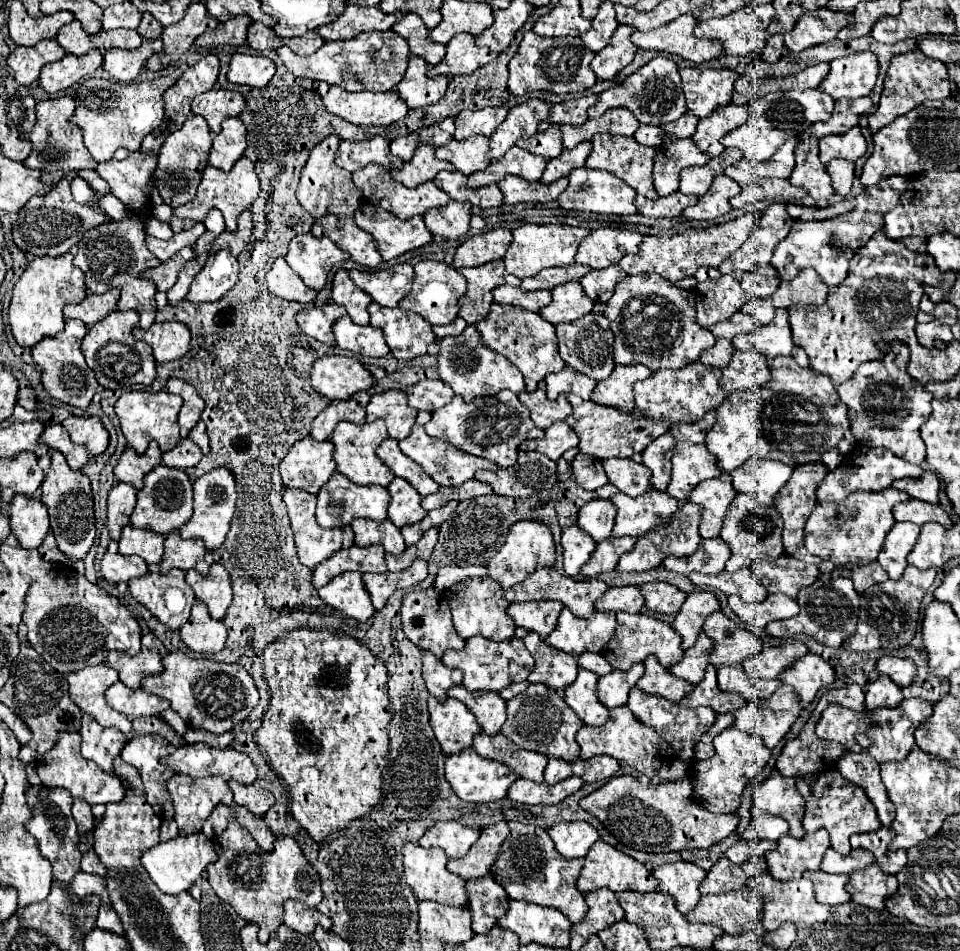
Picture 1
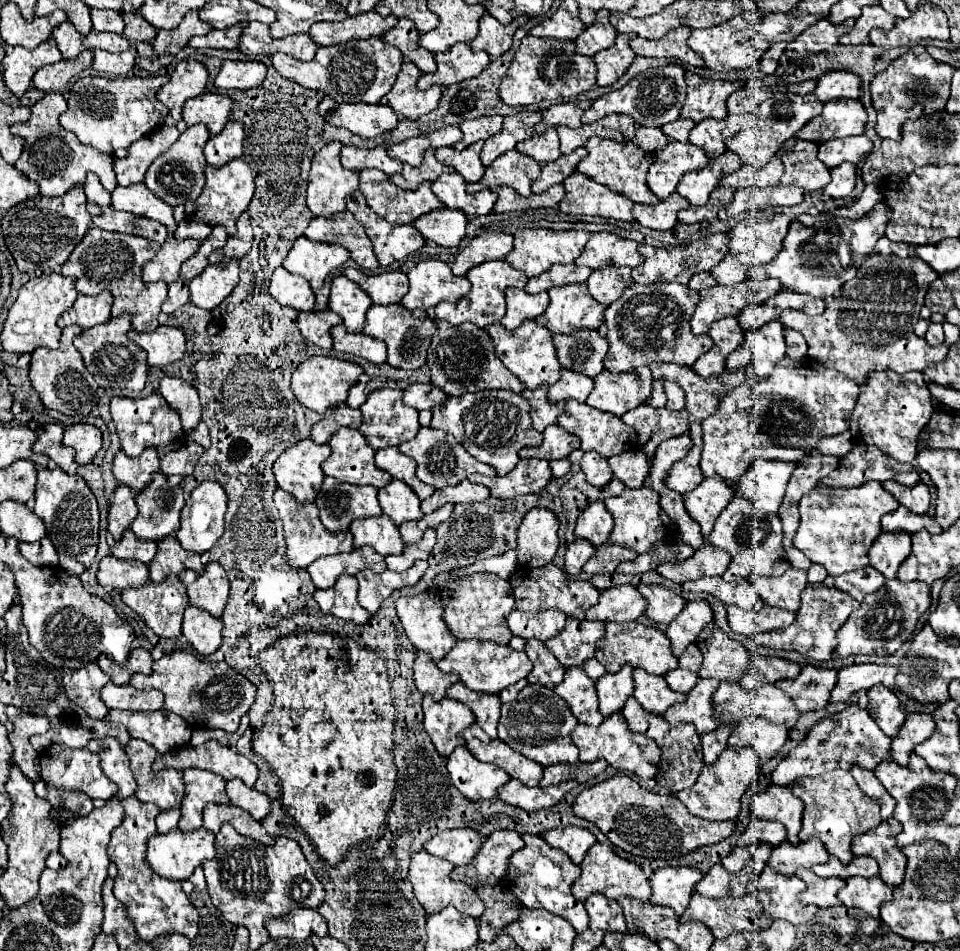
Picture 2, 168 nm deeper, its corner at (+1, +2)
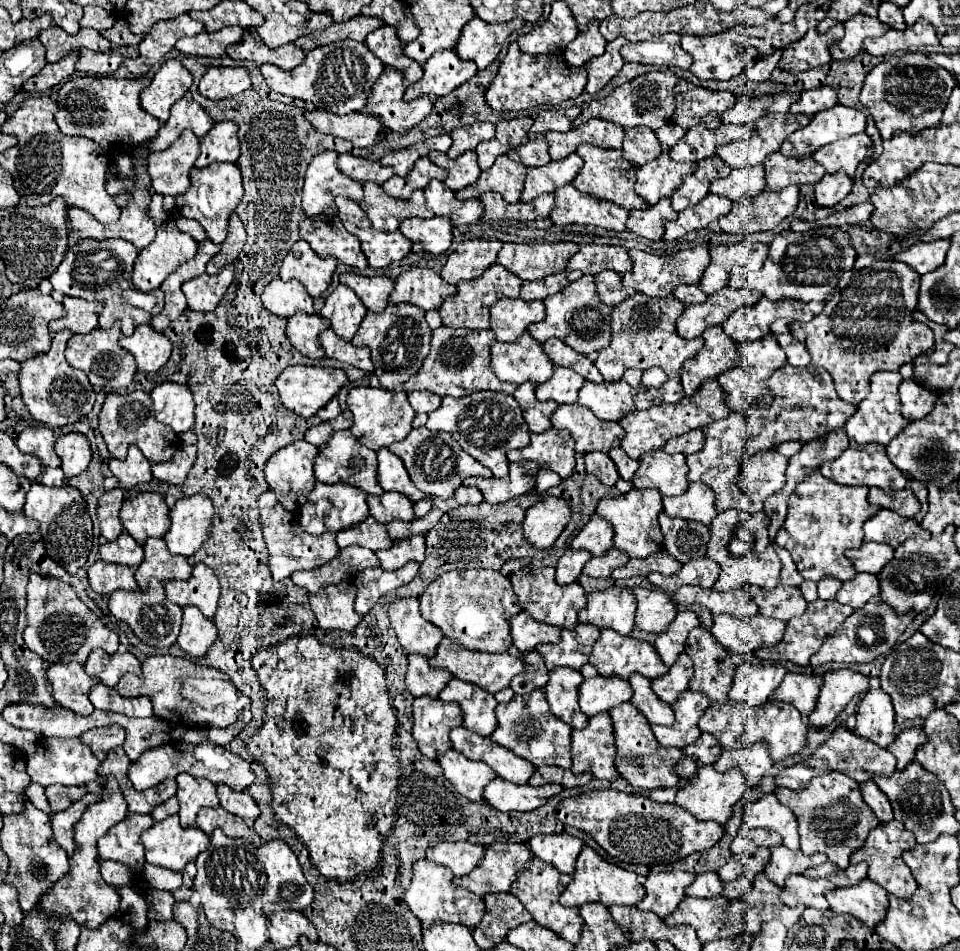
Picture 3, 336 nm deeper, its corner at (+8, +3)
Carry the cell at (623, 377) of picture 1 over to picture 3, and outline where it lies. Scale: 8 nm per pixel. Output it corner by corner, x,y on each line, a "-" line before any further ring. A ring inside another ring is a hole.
624,380
620,382
586,382
578,392
578,404
590,408
602,420
618,422
634,408
634,396
638,388
628,386

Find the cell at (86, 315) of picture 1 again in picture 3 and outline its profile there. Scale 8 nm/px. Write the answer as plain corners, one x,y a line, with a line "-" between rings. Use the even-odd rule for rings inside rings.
64,296
62,304
66,308
66,316
50,322
48,328
52,334
64,328
72,330
74,334
88,334
90,330
98,328
98,314
102,310
102,302
88,302
88,300

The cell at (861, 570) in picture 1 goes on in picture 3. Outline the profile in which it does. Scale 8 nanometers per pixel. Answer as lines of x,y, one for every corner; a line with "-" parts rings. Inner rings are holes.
856,574
852,580
842,584
842,588
836,594
836,600
842,604
848,604
852,608
860,608
878,592
880,592
878,576

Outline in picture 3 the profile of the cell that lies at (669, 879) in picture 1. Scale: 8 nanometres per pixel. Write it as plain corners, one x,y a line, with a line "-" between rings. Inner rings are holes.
652,872
646,882
646,896
638,904
640,910
650,910
660,918
670,916
684,900
684,890
694,882
694,874
688,872

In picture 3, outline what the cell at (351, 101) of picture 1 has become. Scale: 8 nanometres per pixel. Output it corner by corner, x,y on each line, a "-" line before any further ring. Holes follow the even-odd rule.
314,108
312,112
306,112
306,118
312,122
312,126
316,126
316,130
350,140
354,146
360,148
378,144
388,132
380,118
362,112
340,116
324,108

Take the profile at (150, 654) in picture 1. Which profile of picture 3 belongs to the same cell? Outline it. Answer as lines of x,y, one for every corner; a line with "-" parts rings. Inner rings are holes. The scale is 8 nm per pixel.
92,650
86,664
86,674
98,676
102,684
106,686
116,686
120,676
126,672
132,674
142,674
140,670
140,660
132,652
116,652
116,654
104,654
104,650

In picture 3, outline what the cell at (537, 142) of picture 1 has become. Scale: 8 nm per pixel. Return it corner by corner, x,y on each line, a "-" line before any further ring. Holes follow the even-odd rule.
538,134
534,140
526,140
520,146
508,152
510,160
522,162
524,166
544,166
550,162
548,154
548,140
544,134

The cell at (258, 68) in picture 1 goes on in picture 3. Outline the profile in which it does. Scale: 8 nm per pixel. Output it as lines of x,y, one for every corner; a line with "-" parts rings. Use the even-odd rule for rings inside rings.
210,66
198,84
200,94
210,100
236,96
248,88
250,76
244,66
220,66
220,68

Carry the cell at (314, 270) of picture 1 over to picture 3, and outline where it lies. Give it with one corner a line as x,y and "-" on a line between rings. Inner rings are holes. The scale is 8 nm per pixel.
298,240
292,246
292,250
288,252
288,256
282,260
280,278
282,280
290,280
290,278
300,280
306,286
308,294
312,298
316,298
328,288
332,272
336,266
338,266
336,258
332,258
332,256
320,258
310,248
308,242

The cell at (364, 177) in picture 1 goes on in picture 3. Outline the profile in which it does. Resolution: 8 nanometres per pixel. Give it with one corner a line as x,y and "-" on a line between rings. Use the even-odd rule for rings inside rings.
364,182
364,198
360,202
362,210
370,218
372,226
382,232
392,232
402,220
418,216
430,218
432,212
426,208
422,190
416,190
408,200
396,200
388,196
380,184

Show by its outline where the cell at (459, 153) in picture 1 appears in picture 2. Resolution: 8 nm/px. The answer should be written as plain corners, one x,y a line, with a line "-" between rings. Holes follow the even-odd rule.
477,141
465,151
455,151
453,147
439,147
435,149
435,155
441,163
455,167
455,171
465,179
465,183
477,183
485,173
485,167
479,159
481,149
483,149
483,143

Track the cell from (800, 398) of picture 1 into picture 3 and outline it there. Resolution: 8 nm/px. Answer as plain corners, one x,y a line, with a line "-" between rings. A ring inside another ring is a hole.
782,366
770,374
766,386
772,396
756,398
756,406
748,410
732,412
724,420
716,420
702,430
704,434
704,448
696,454
686,456
688,464
688,480
690,482
704,482
716,492
716,508
748,508
748,496
738,488
740,478
740,464
746,454
766,452
776,448
782,442
810,442
816,438
834,432
836,428
844,428
844,422
856,412
856,406
844,402
834,388
830,374
818,366
-
752,440
752,442
750,442
-
752,450
752,452
750,452

